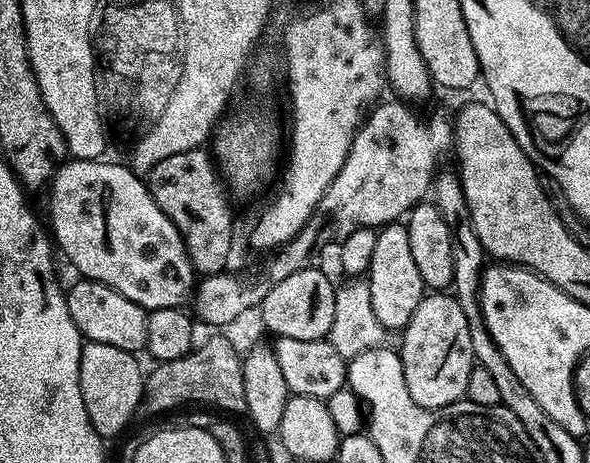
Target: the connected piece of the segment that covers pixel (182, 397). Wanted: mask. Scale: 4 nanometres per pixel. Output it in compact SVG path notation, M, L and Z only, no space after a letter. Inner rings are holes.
M223 333L213 334L216 335L209 342L204 342L201 346L199 343L195 349L183 354L178 360L153 365L152 374L150 370L144 384L144 397L140 400L139 413L141 415L176 410L187 402L217 406L220 409L216 409L217 411L227 412L229 415L246 411L246 388L241 351L236 351L232 347L231 340L220 335ZM224 410L229 410L229 412Z

